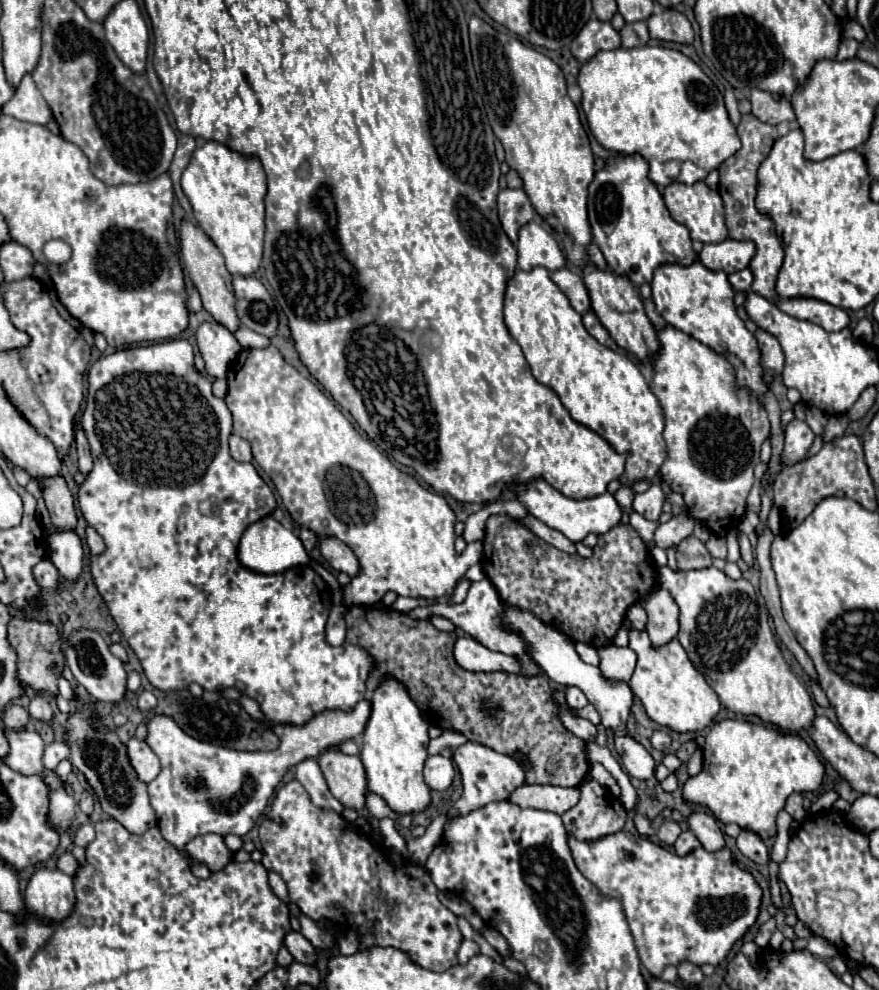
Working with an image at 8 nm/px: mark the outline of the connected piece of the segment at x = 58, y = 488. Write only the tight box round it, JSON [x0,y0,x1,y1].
[42,476,78,532]

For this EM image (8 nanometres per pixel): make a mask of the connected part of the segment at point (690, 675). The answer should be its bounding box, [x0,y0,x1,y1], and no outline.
[628,630,720,732]

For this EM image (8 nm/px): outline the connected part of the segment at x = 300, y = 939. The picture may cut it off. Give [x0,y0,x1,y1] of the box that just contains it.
[284,930,316,964]

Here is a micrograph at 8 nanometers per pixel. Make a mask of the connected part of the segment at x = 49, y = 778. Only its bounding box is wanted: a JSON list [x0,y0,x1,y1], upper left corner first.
[4,730,72,794]

